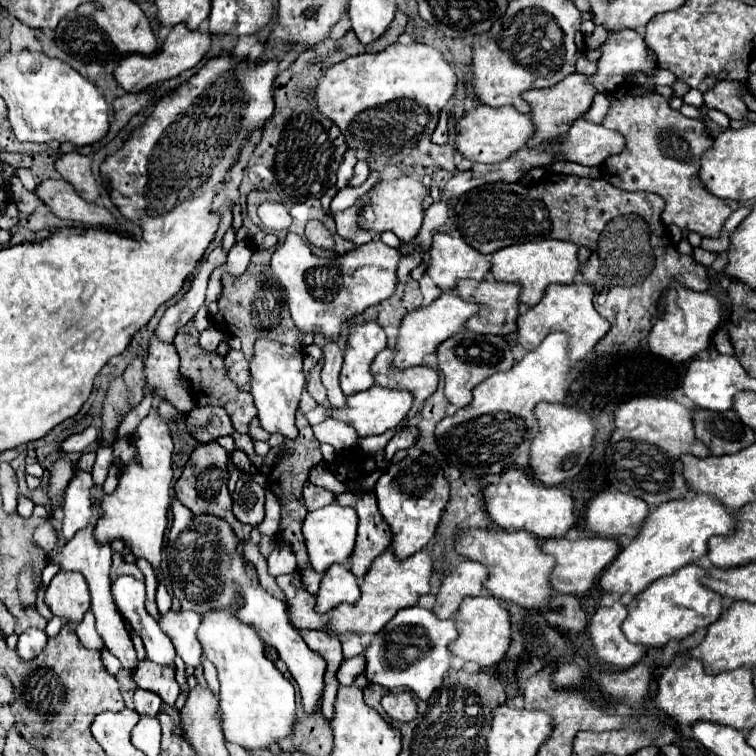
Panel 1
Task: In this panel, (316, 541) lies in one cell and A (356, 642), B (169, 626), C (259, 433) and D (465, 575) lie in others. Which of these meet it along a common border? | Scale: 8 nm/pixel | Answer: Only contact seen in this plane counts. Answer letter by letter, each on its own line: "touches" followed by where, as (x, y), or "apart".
A: apart
B: apart
C: apart
D: apart

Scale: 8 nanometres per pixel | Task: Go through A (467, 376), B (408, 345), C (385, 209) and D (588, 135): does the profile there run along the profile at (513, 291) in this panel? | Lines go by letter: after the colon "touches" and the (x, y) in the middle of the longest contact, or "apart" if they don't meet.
A: touches (486, 334)
B: touches (472, 302)
C: apart
D: apart

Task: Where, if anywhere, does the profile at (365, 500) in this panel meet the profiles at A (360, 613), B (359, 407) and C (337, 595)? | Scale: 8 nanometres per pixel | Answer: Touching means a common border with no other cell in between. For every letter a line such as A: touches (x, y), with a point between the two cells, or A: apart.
A: touches (373, 561)
B: apart
C: touches (353, 573)

